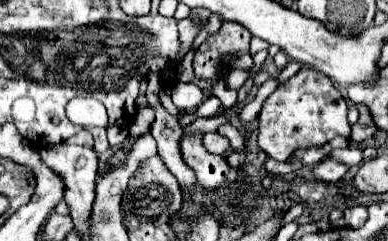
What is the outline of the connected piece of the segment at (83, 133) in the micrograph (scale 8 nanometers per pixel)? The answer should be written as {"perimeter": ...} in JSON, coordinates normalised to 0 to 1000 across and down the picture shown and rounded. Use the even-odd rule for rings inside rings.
{"perimeter":[[[206,539],[201,556],[191,556],[186,573],[175,573],[170,581],[170,598],[206,598],[206,606],[237,606],[242,598],[242,581],[237,581],[237,556],[227,548],[227,539]]]}

